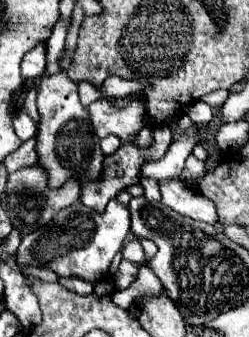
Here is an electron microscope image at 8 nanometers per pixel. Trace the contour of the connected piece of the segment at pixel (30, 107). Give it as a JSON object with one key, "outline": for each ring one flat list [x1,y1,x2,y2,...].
{"outline":[[32,89,30,93,28,93,28,97,26,97,26,101,24,101,24,111,38,123,40,121,40,113,38,113,38,109,36,109,36,89]]}

